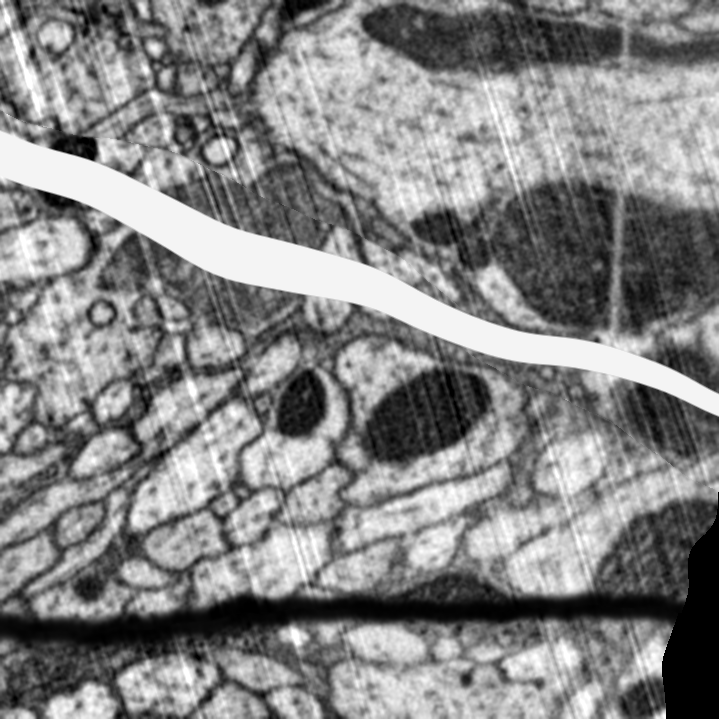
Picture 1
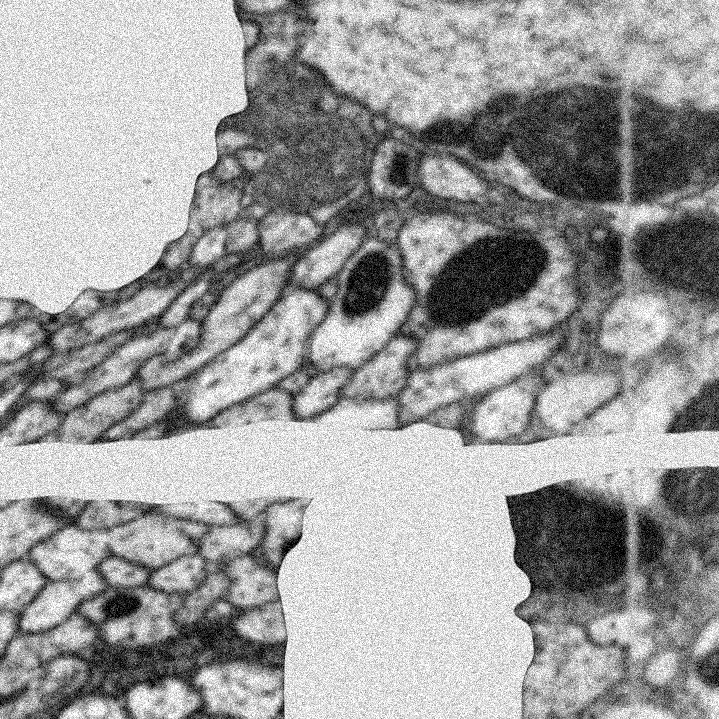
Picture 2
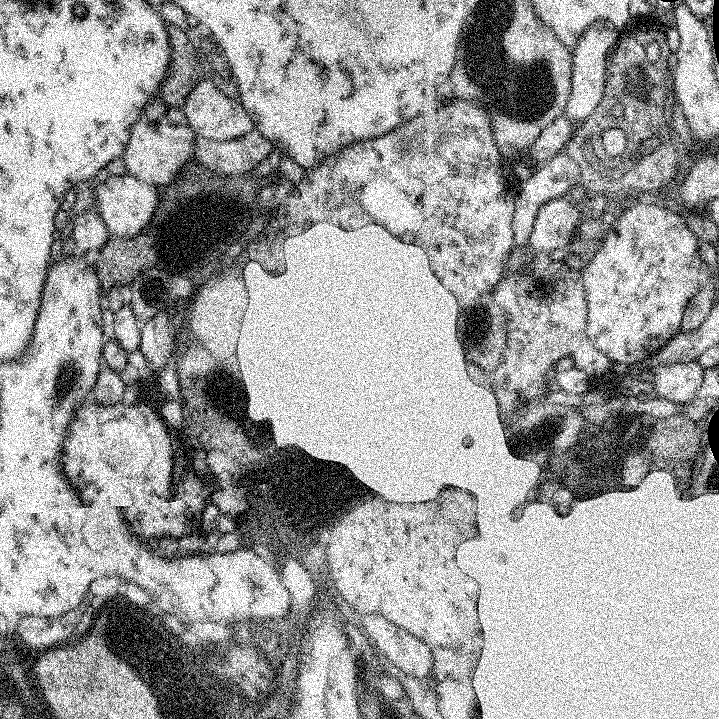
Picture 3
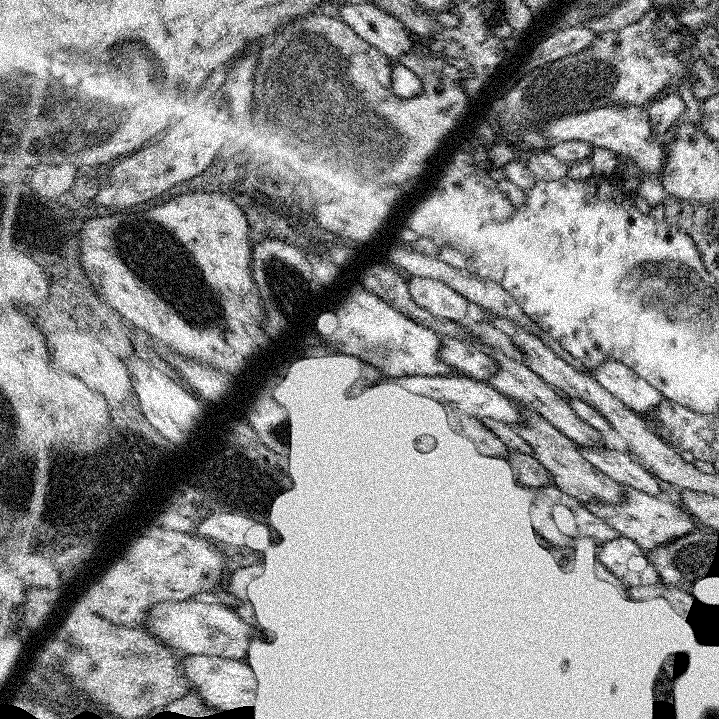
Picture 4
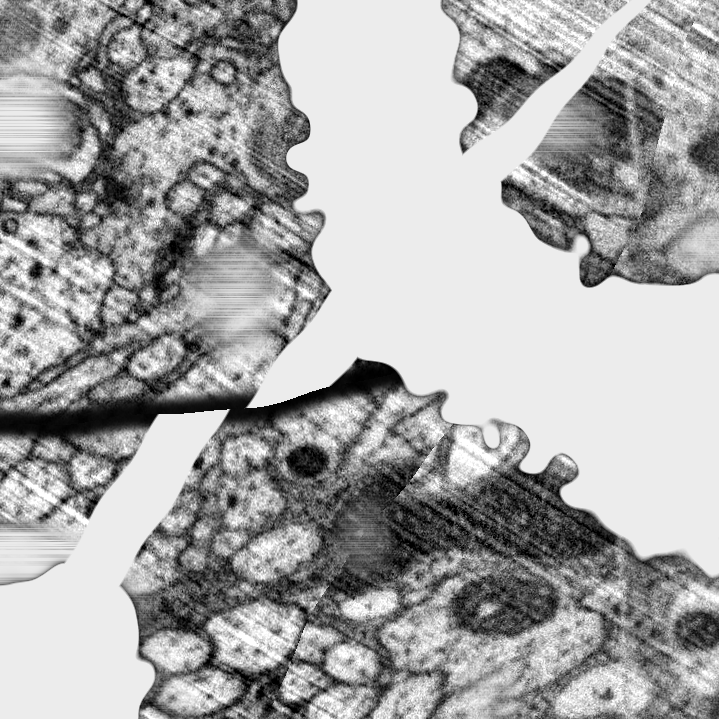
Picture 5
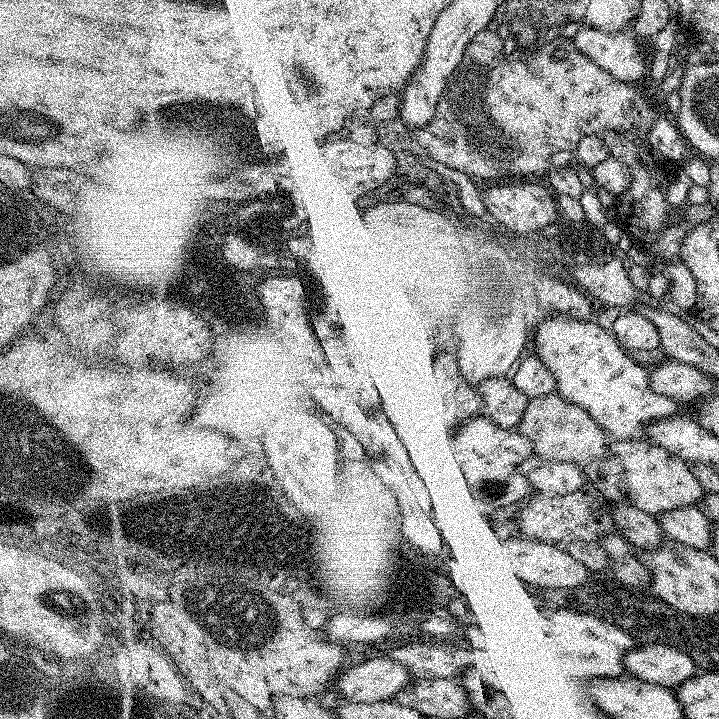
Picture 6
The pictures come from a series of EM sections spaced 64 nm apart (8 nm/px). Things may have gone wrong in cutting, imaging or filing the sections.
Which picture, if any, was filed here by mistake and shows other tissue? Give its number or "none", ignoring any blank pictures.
3

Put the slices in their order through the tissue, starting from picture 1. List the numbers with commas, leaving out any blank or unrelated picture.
1, 2, 4, 5, 6

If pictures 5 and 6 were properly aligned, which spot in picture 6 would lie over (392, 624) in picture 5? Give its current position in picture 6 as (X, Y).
(322, 646)

